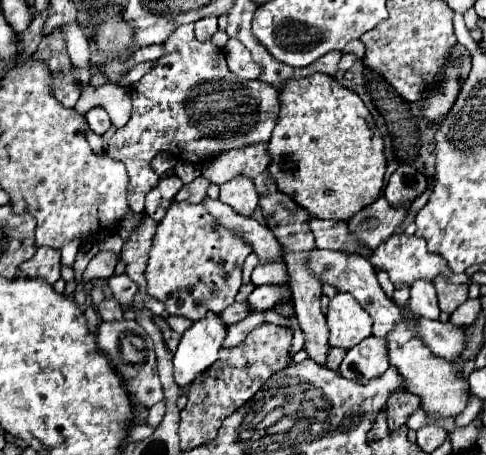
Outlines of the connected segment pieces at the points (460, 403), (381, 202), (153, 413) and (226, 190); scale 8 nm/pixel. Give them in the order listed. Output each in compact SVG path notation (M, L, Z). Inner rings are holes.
M396 326L394 332L388 334L386 342L388 342L390 364L396 366L402 376L406 376L406 390L422 398L420 404L422 410L446 418L446 416L458 416L466 408L470 394L464 388L462 376L456 376L456 372L452 372L448 360L432 356L432 352L420 342L420 338L416 338L414 332L410 332L406 326Z
M378 198L346 222L348 232L364 248L378 248L378 244L394 234L394 230L402 224L408 206L410 204L406 204L406 208L392 208L384 198Z
M160 402L160 404L154 404L154 406L150 408L150 412L148 412L146 426L150 426L150 428L156 428L156 426L160 424L162 416L164 416L164 402Z
M236 176L230 182L222 184L220 186L220 200L224 204L232 206L242 216L252 216L254 208L258 206L258 194L256 194L254 182L244 176Z

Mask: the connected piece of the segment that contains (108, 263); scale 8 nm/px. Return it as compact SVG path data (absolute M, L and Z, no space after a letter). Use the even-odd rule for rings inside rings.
M98 252L86 266L86 270L82 272L82 282L90 282L96 278L110 278L114 268L118 264L116 254L112 252Z

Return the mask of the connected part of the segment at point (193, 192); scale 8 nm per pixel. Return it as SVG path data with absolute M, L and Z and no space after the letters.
M196 178L196 180L192 180L190 184L184 184L180 190L178 190L178 194L176 194L176 198L172 200L172 202L190 202L190 204L198 204L204 196L206 196L206 188L208 188L208 180L206 178Z

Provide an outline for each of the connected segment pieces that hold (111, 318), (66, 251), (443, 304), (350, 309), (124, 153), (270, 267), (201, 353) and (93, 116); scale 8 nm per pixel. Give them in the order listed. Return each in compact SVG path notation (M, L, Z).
M106 298L104 302L98 304L98 314L102 320L106 322L116 322L116 320L124 320L124 310L120 304L116 304L112 298Z
M68 244L68 248L62 248L60 250L60 254L62 254L62 266L68 266L68 268L74 266L78 248L80 248L80 244Z
M442 276L434 280L434 288L438 294L440 310L446 314L452 314L460 304L468 300L468 286L466 284L448 284Z
M338 292L330 300L326 322L330 328L330 346L340 346L344 350L372 334L372 320L368 312L344 292Z
M184 24L176 28L170 38L164 42L166 50L156 60L156 68L146 74L142 80L138 80L132 86L132 116L126 122L124 128L118 128L116 134L108 142L108 152L124 162L130 178L130 190L128 190L128 204L134 212L144 212L144 198L146 194L155 188L160 180L153 170L150 170L150 160L160 152L170 152L178 160L188 160L192 164L206 164L214 160L214 156L234 150L234 148L246 148L256 144L268 144L276 112L278 112L278 96L272 86L250 80L244 84L244 88L238 88L238 76L228 70L224 52L216 48L212 42L198 42L194 36L192 24Z
M284 260L276 262L262 262L252 272L252 282L260 284L288 284L288 274L284 268Z
M214 312L206 314L204 320L192 322L182 334L174 354L174 378L180 388L188 386L200 372L216 362L226 334L228 326Z
M94 106L94 108L90 108L88 110L88 114L86 114L86 120L88 120L88 126L90 126L90 130L92 132L96 132L96 134L104 134L108 128L110 128L110 118L108 118L108 112L104 110L104 108L100 108L100 106Z

